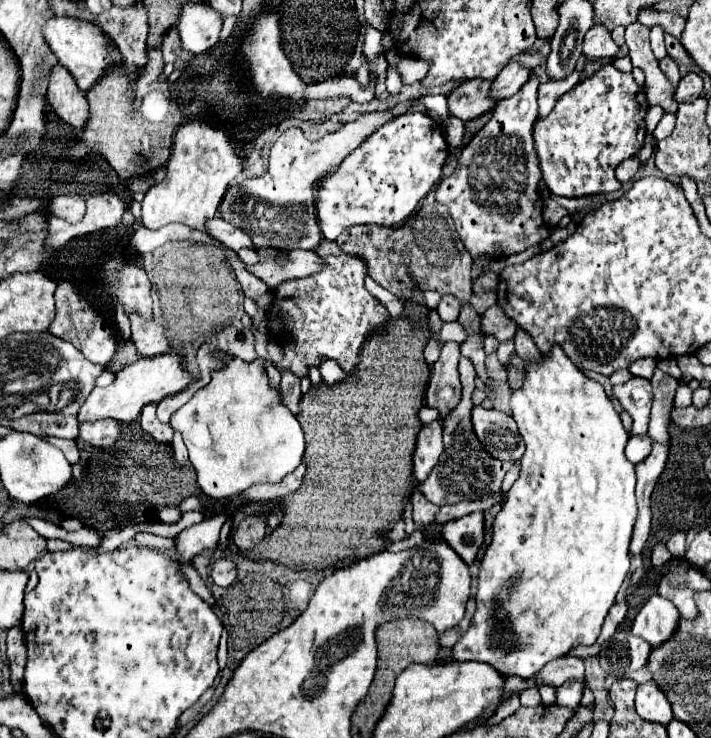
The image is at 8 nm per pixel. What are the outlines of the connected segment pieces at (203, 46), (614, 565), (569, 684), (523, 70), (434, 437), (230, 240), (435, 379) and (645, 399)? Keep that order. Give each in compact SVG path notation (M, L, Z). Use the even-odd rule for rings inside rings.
M188 3L186 7L182 7L176 27L180 29L182 47L198 55L218 43L222 31L222 17L206 3Z
M554 345L550 355L542 357L542 363L526 363L526 381L524 387L514 391L512 399L512 417L518 423L518 431L526 441L526 453L522 457L522 473L518 481L512 485L512 489L506 495L506 501L500 509L500 513L494 519L492 525L492 541L484 551L484 557L480 561L480 573L478 573L478 591L476 591L476 613L472 617L470 629L460 637L460 641L452 647L452 661L480 661L492 665L500 675L522 675L530 677L536 671L540 671L548 661L558 659L566 655L572 647L578 645L594 645L602 623L614 605L614 599L620 591L622 581L626 579L630 571L630 555L628 545L632 539L632 527L636 521L636 499L634 499L634 465L626 459L624 447L628 441L628 433L622 427L620 415L616 413L612 401L606 397L600 383L588 379L578 367L570 363L570 359L564 355L564 351Z
M568 679L564 685L560 685L556 689L556 693L558 693L558 701L556 703L562 705L562 707L568 707L568 709L576 709L580 705L584 689L586 689L586 681Z
M510 61L508 67L504 67L498 73L498 77L492 81L494 89L490 89L490 95L494 95L494 99L512 97L514 93L518 93L522 89L522 85L530 79L530 75L532 75L532 69L516 63L516 61Z
M432 421L424 425L418 433L416 449L412 453L412 477L416 481L422 481L430 475L432 467L438 463L442 449L442 423Z
M216 217L216 219L210 219L210 223L206 223L206 225L208 225L208 231L210 231L220 243L224 243L226 247L230 247L230 249L234 249L234 251L238 251L238 249L242 249L242 247L248 247L248 249L258 251L258 247L252 243L250 235L244 233L242 229L234 227L232 223Z
M450 341L444 343L440 359L432 367L432 377L426 389L426 405L436 409L440 413L440 419L444 419L460 403L458 359L460 359L460 345Z
M632 377L632 381L614 385L612 395L620 401L620 405L634 415L634 427L632 435L644 435L648 431L648 419L650 419L650 407L652 407L652 387L650 381Z

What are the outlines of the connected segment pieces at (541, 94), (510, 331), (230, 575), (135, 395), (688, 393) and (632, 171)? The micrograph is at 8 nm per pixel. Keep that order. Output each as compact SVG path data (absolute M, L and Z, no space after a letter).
M574 71L574 75L558 81L558 83L546 83L546 85L540 85L538 89L538 119L544 119L556 105L556 101L568 93L580 79L580 71Z
M494 305L482 315L482 331L484 331L484 335L494 335L500 343L504 343L504 341L514 339L516 323L512 319L508 319L498 305Z
M216 559L212 563L212 581L218 585L218 587L228 587L234 583L236 579L236 563L232 559Z
M168 351L156 357L144 357L138 359L132 365L126 365L116 381L108 387L96 387L86 403L80 407L78 411L78 423L92 423L98 419L116 419L120 423L132 423L140 417L140 411L144 405L148 403L158 403L164 397L172 395L172 393L180 393L184 391L188 385L192 383L192 375L186 369L184 363L184 355L180 351Z
M680 385L678 391L676 391L676 397L674 397L674 405L676 407L688 407L688 405L692 405L692 389L686 387L686 385Z
M634 155L634 157L628 157L626 161L622 161L622 163L616 167L616 179L622 181L622 183L628 183L628 181L636 175L638 167L640 167L640 159L638 159L636 155Z

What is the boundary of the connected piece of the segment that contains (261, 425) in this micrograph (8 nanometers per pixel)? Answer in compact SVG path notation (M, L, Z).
M262 359L252 363L228 361L224 369L212 373L208 387L200 389L184 407L180 407L172 419L172 429L180 431L190 453L190 463L198 473L200 489L212 499L226 499L244 493L258 483L278 483L290 471L294 471L304 455L304 435L298 419L280 403L280 391L272 389Z

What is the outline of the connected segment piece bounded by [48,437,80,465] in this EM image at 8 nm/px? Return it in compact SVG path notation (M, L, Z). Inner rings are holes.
M48 437L48 441L54 445L54 447L58 447L62 453L64 453L64 457L74 465L78 459L80 459L80 451L78 451L78 445L76 445L76 441L68 441L68 439L56 439L56 437Z

